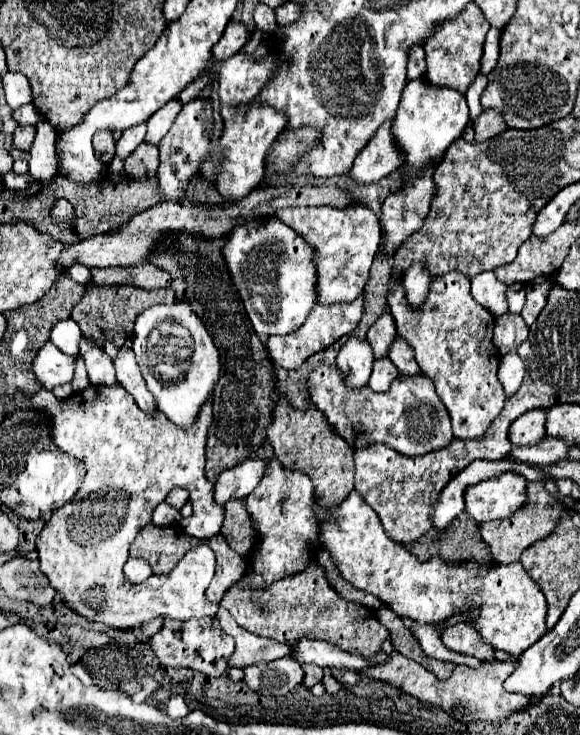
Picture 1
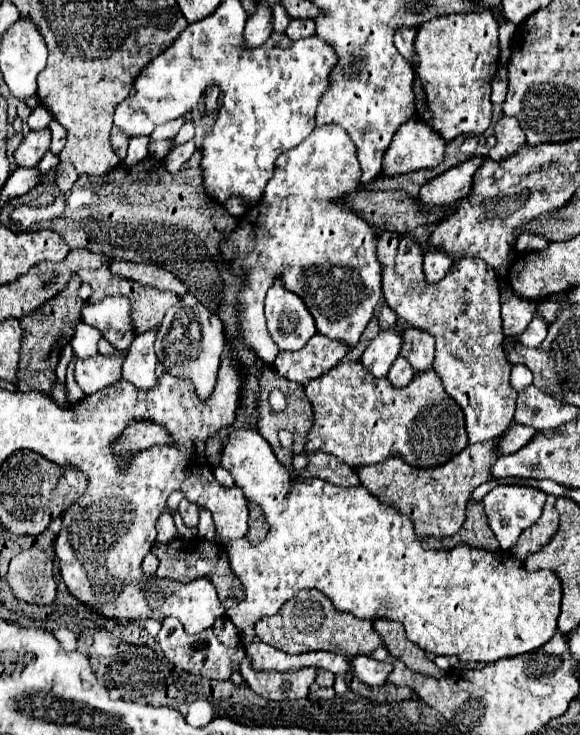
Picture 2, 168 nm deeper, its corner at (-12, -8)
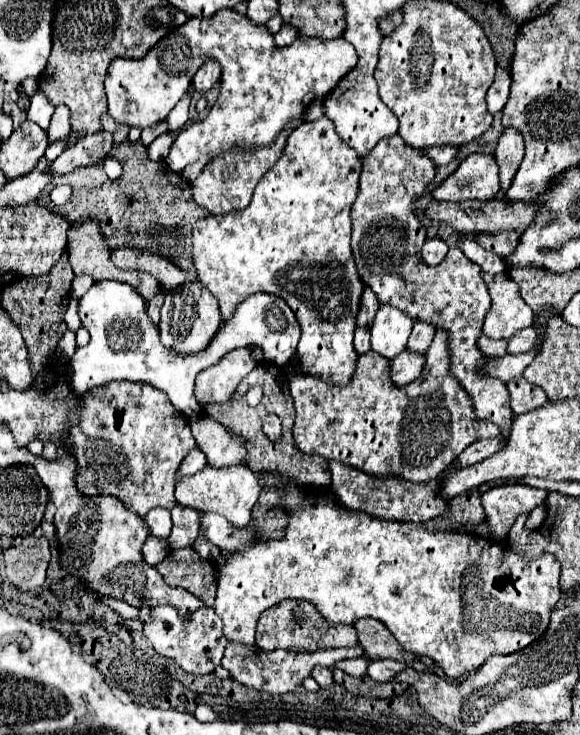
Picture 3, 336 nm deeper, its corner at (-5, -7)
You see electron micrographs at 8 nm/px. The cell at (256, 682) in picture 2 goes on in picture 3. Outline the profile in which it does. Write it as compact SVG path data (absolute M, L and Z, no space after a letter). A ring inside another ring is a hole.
M229 643L225 649L225 657L223 657L223 667L231 673L231 677L247 687L253 687L257 691L265 691L271 695L277 693L289 693L295 687L299 687L303 683L303 679L307 679L311 675L311 669L315 665L325 665L325 667L333 667L335 661L339 659L351 659L351 657L367 657L365 651L357 645L351 649L317 649L317 651L307 651L307 653L297 653L297 651L289 651L289 649L277 649L277 651L261 651L255 645L237 645L237 643Z

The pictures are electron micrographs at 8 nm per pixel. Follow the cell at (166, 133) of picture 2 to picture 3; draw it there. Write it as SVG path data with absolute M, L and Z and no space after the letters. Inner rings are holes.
M185 95L185 99L181 99L181 101L173 107L173 111L167 115L165 123L167 123L167 127L169 127L171 131L179 131L181 125L189 119L189 101L191 101L191 95Z

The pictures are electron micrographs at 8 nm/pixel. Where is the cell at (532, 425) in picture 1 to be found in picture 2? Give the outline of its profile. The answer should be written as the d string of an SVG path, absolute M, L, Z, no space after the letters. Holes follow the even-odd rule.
M512 422L512 426L508 426L508 430L500 436L500 456L512 454L512 452L520 450L522 446L526 446L526 442L528 442L534 434L536 434L534 428Z

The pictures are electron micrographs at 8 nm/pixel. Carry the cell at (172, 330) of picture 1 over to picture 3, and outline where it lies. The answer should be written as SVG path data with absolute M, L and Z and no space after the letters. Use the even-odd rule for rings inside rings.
M197 281L197 283L185 283L181 289L167 291L165 303L161 309L161 321L159 321L159 335L163 347L177 355L197 355L209 347L213 337L217 335L221 327L221 315L217 299Z

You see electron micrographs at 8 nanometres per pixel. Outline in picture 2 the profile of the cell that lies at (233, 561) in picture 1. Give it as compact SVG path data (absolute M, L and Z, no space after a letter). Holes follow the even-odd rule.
M176 538L176 542L170 542L168 546L156 544L152 552L160 560L156 576L168 578L168 580L174 578L178 582L192 582L192 580L198 580L198 578L208 578L218 588L218 598L220 598L220 602L222 602L224 608L234 606L242 598L242 592L244 592L242 584L236 580L230 564L228 564L226 552L224 552L224 548L220 544L204 542L200 538L190 538L190 540Z

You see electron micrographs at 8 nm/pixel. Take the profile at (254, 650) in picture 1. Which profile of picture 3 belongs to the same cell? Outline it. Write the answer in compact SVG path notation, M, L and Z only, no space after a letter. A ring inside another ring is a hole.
M359 657L359 659L343 659L343 661L337 661L335 667L353 675L353 677L363 677L365 675L365 669L367 669L367 659L365 657Z

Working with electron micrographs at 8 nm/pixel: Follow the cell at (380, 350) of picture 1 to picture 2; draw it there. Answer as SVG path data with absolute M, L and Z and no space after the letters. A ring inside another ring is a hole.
M382 304L380 306L380 314L378 314L378 324L380 324L380 330L386 330L386 328L392 328L392 326L396 326L396 314L386 306L386 304Z

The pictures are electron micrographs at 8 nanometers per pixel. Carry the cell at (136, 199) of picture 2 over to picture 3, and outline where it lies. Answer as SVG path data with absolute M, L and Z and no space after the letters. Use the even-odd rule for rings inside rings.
M131 141L125 143L127 145L115 147L111 155L123 165L123 173L119 179L107 177L103 161L69 173L67 183L73 187L73 193L65 207L67 221L77 225L77 221L81 223L93 217L99 221L101 237L109 249L133 247L151 251L177 265L191 281L197 281L197 269L193 267L191 253L193 225L199 219L209 217L209 213L193 201L191 185L187 181L171 171L169 165L149 159L145 145Z

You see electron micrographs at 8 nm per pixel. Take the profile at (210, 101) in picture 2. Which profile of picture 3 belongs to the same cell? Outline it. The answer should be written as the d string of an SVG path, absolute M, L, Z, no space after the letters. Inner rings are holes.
M211 61L211 63L205 63L193 77L193 87L199 91L199 93L205 93L209 91L217 81L219 81L219 75L221 75L221 69Z

